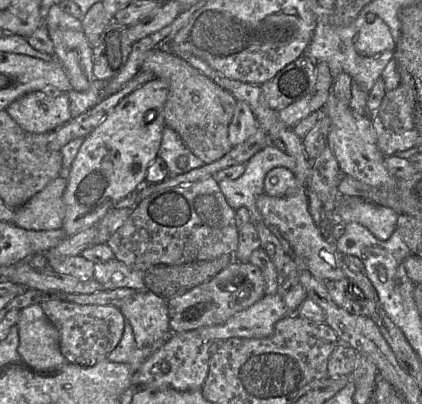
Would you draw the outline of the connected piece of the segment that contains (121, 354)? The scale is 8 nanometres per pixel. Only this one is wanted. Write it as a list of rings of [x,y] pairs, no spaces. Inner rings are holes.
[[[126,320],[122,338],[115,349],[107,356],[111,362],[127,364],[133,372],[136,372],[144,361],[156,352],[161,346],[170,340],[173,332],[167,331],[151,346],[138,348],[134,339],[131,324]]]

